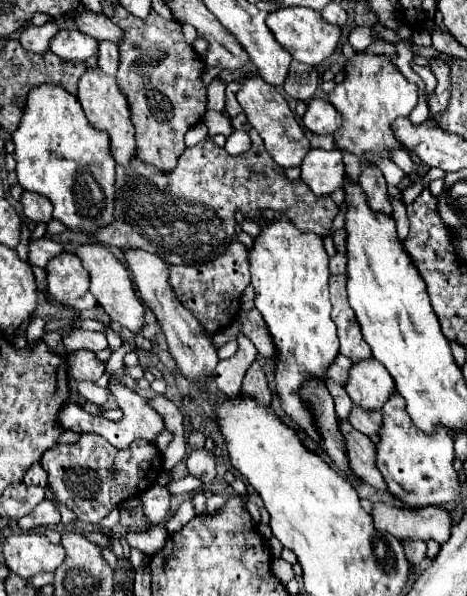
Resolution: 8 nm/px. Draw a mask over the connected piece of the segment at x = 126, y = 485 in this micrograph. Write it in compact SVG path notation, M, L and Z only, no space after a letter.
M83 433L73 445L55 445L41 459L55 497L85 523L99 523L119 503L139 497L155 483L161 463L161 451L149 441L135 441L129 449L119 451L95 433Z

